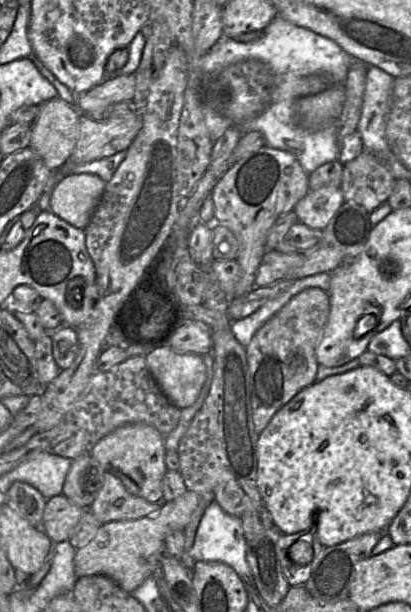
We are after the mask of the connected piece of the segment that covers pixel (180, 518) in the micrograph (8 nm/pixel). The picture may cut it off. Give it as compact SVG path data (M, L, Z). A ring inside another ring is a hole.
M187 489L174 500L162 502L160 510L154 515L103 524L88 544L76 550L74 557L76 577L105 575L124 591L132 593L148 577L161 569L166 538L176 530L185 529L199 504L199 497L198 493Z

